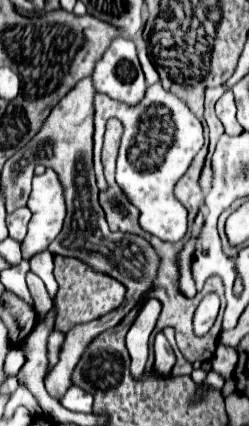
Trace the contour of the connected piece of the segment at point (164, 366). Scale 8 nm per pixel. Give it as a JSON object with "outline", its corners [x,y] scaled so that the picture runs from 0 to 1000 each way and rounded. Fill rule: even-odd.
{"outline":[[[627,784],[618,793],[618,864],[651,878],[675,878],[699,859],[699,826],[675,808],[675,798],[659,793],[659,784]]]}

